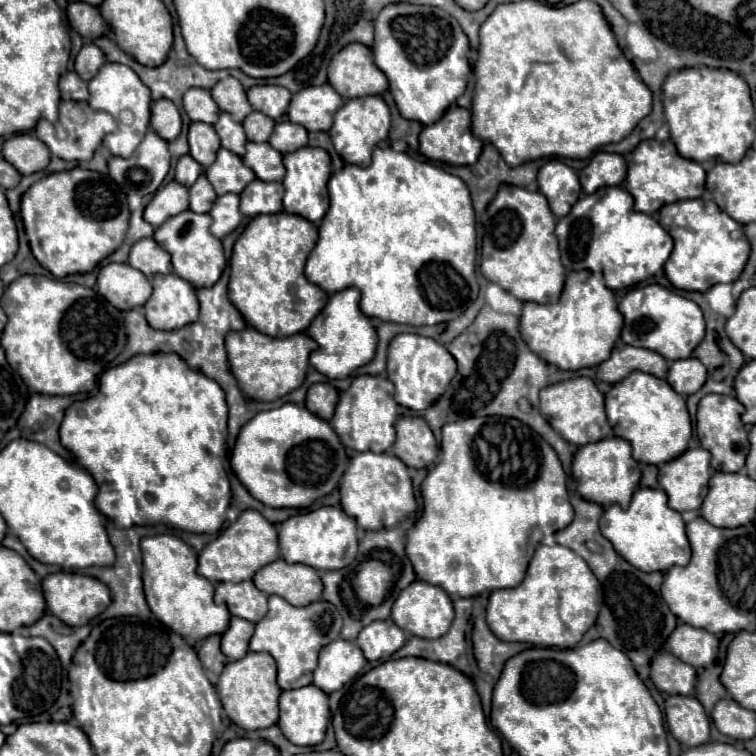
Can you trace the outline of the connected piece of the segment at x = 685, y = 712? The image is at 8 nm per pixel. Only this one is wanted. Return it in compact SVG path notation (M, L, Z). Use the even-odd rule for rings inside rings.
M669 696L665 700L665 718L671 734L683 746L697 746L709 740L711 722L697 698Z

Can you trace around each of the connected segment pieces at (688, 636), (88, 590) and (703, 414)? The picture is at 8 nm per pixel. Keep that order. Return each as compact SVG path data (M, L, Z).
M679 624L667 640L667 650L693 668L711 666L719 650L719 638L701 628Z
M55 572L47 576L43 580L43 596L47 600L49 612L69 626L85 626L111 604L111 592L103 582L75 572Z
M709 394L701 398L697 410L697 438L703 448L711 452L711 468L719 472L741 472L745 468L745 460L749 454L747 426L741 422L741 414L745 412L743 404L735 396Z

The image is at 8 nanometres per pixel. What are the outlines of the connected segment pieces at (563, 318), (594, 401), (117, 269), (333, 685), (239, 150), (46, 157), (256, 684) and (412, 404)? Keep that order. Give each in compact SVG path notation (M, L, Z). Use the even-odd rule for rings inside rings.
M571 272L557 304L527 302L521 312L521 336L527 346L545 362L561 370L581 370L599 366L611 356L621 334L621 314L617 310L613 290L603 286L599 272Z
M571 378L557 384L549 384L541 390L541 414L549 420L553 430L557 430L567 442L583 446L605 436L613 436L603 408L603 394L597 390L591 378Z
M107 264L99 270L97 292L119 310L133 310L151 296L151 284L143 272L129 264Z
M337 638L319 652L319 664L313 672L313 684L325 694L337 692L351 682L367 664L361 648L351 642Z
M221 112L219 122L215 124L215 132L219 134L223 148L229 148L237 156L245 154L245 142L247 142L247 138L245 138L243 126L239 122L235 122L227 112Z
M29 132L7 138L1 156L9 164L13 164L21 174L33 174L45 170L51 160L49 148L45 148L45 144L37 140L35 134Z
M247 652L245 658L229 662L219 676L217 692L231 722L245 730L269 728L279 720L277 700L281 688L277 686L277 664L267 652Z
M397 334L389 344L387 356L387 376L395 384L395 400L411 410L429 408L429 400L437 400L449 386L449 380L457 374L455 358L449 350L435 342L433 338L425 338L419 334Z

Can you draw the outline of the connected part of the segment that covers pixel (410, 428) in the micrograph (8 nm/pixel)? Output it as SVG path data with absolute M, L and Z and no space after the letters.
M399 418L395 430L397 440L393 444L393 454L401 458L409 468L427 468L435 462L437 440L423 418Z

